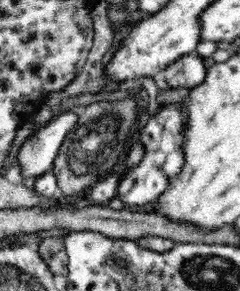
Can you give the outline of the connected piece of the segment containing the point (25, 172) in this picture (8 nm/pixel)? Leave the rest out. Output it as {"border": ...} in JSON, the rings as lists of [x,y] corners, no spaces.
{"border":[[[70,107],[24,140],[17,153],[18,171],[22,179],[38,178],[51,171],[56,154],[78,117],[80,114]]]}

